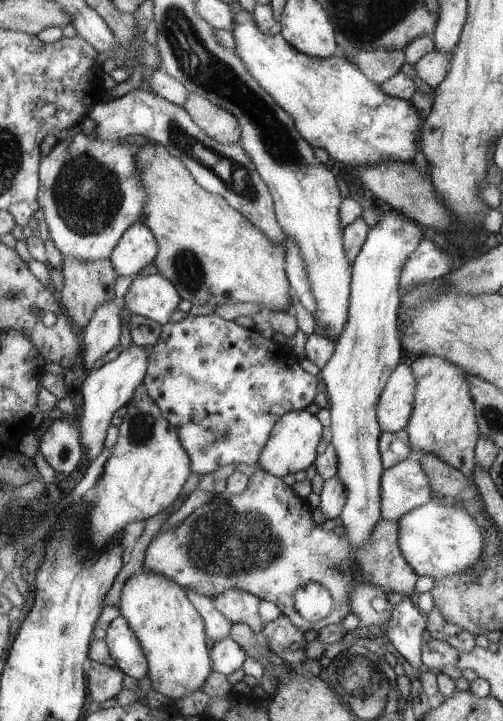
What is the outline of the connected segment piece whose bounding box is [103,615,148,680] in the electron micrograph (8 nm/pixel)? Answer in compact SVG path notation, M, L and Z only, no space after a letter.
M122 615L110 622L103 639L108 645L110 656L124 675L133 676L136 680L147 676L147 655L136 633Z

